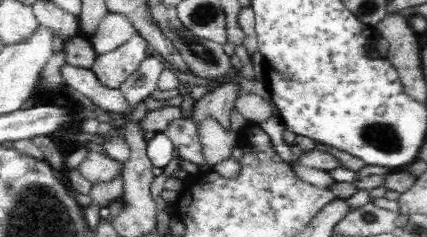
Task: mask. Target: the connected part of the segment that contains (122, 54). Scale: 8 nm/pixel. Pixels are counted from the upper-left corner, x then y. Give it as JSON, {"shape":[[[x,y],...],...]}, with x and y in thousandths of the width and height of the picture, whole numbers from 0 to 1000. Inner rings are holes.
{"shape":[[[311,143],[283,198],[225,236],[213,300],[232,329],[232,354],[260,376],[281,376],[290,354],[297,354],[304,316],[326,291],[328,266],[344,241],[344,181],[347,173],[326,143]]]}

